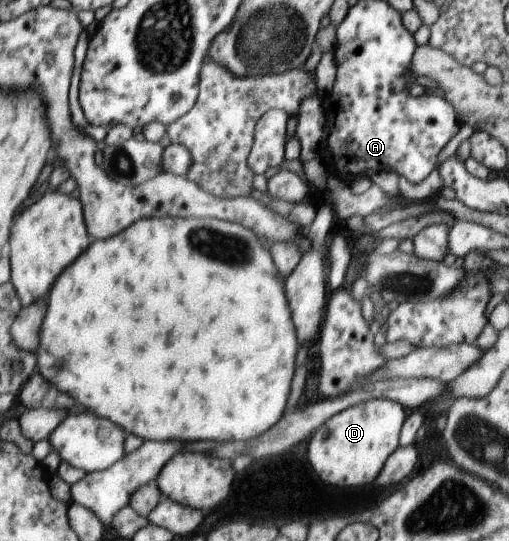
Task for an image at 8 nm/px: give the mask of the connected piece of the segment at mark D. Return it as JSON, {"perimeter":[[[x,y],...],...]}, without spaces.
{"perimeter":[[[373,398],[348,405],[311,432],[306,447],[307,459],[324,483],[348,487],[370,484],[398,447],[396,439],[402,423],[404,409],[390,399]]]}

